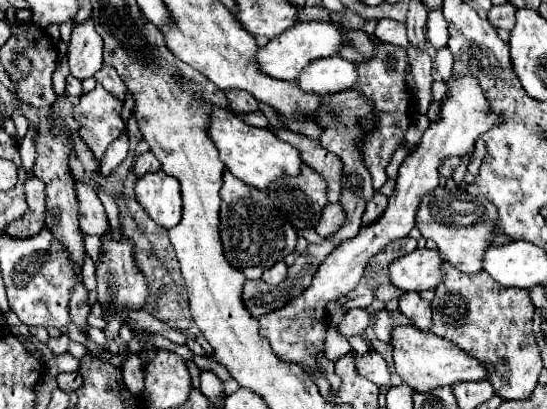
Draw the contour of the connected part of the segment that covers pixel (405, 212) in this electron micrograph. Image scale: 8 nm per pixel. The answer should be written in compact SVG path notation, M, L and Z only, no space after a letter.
M453 75L445 85L447 95L445 99L441 99L439 117L429 123L419 145L401 163L397 173L397 189L389 197L389 205L383 215L373 221L373 225L361 225L361 231L353 239L339 243L325 257L325 263L317 267L311 285L301 295L297 295L297 299L291 299L285 307L259 317L259 333L271 343L273 353L285 363L297 363L313 381L317 381L319 375L327 377L317 359L317 355L325 351L325 333L329 327L325 315L327 303L351 293L357 287L369 259L377 255L385 245L409 235L409 231L415 227L415 211L421 205L423 195L439 187L441 163L447 157L463 157L471 153L473 143L485 131L489 131L497 123L503 123L501 115L489 111L485 91L481 91L481 85L477 83L477 79L473 79L473 75Z

